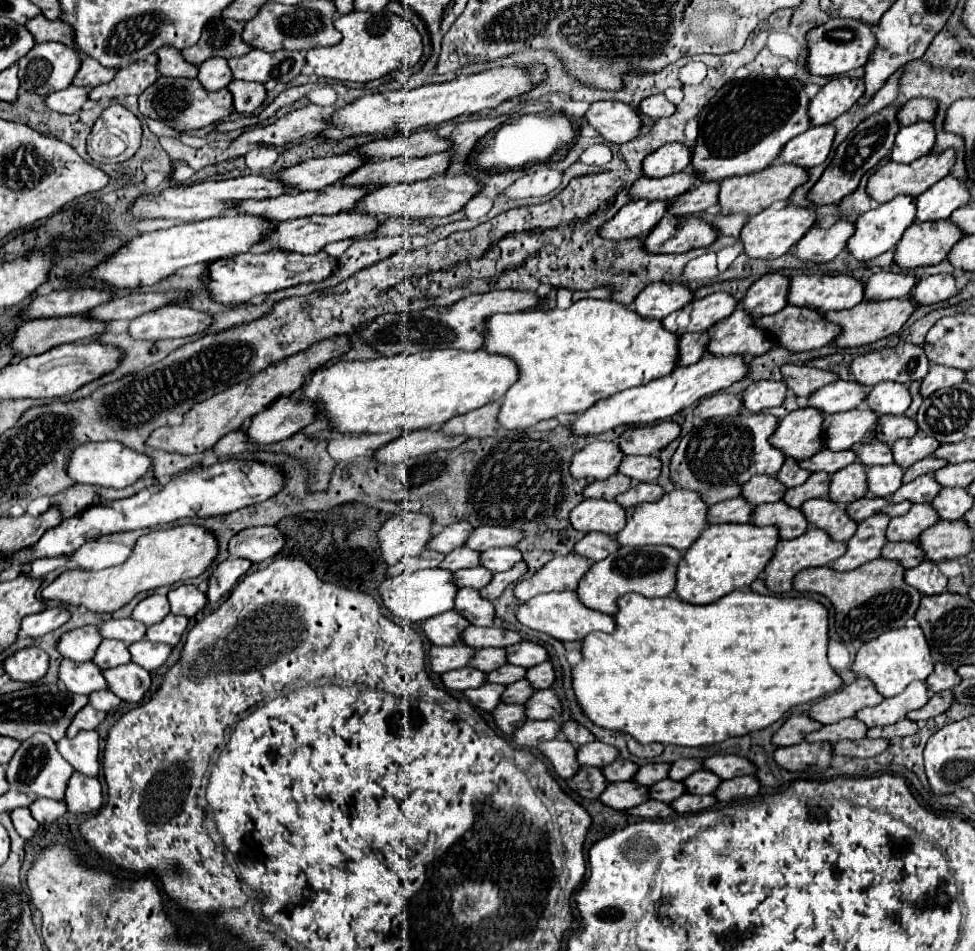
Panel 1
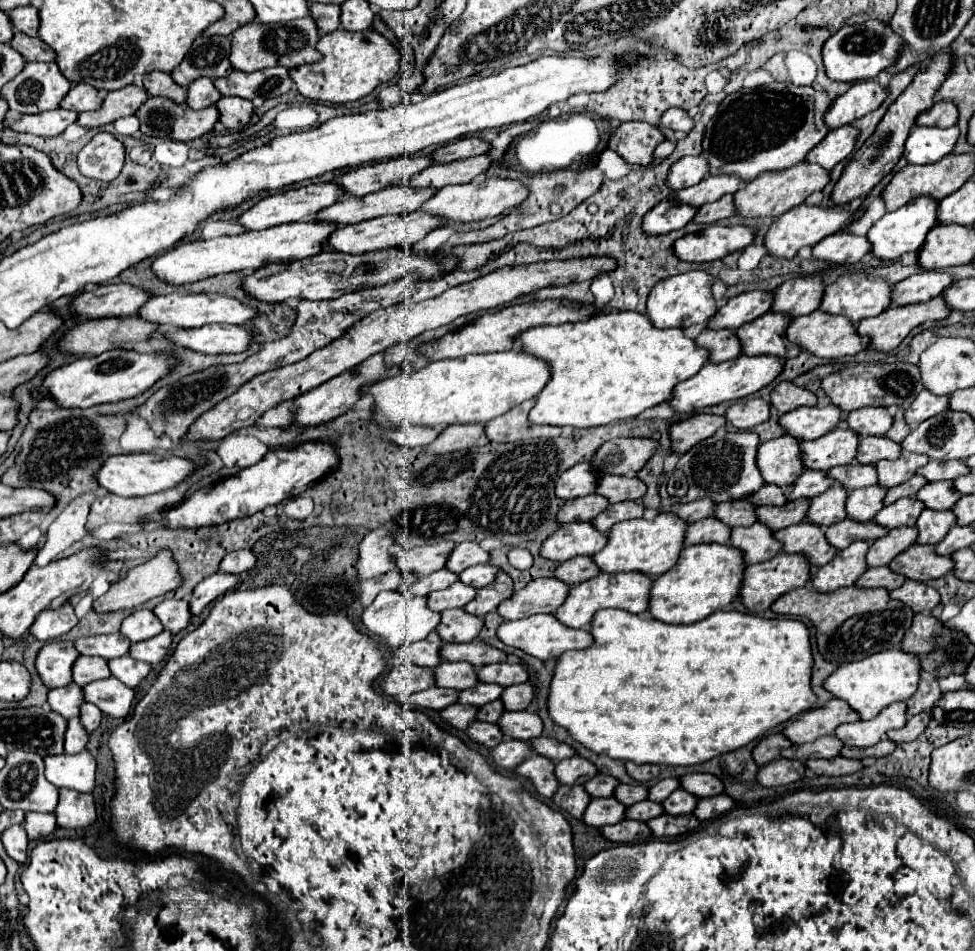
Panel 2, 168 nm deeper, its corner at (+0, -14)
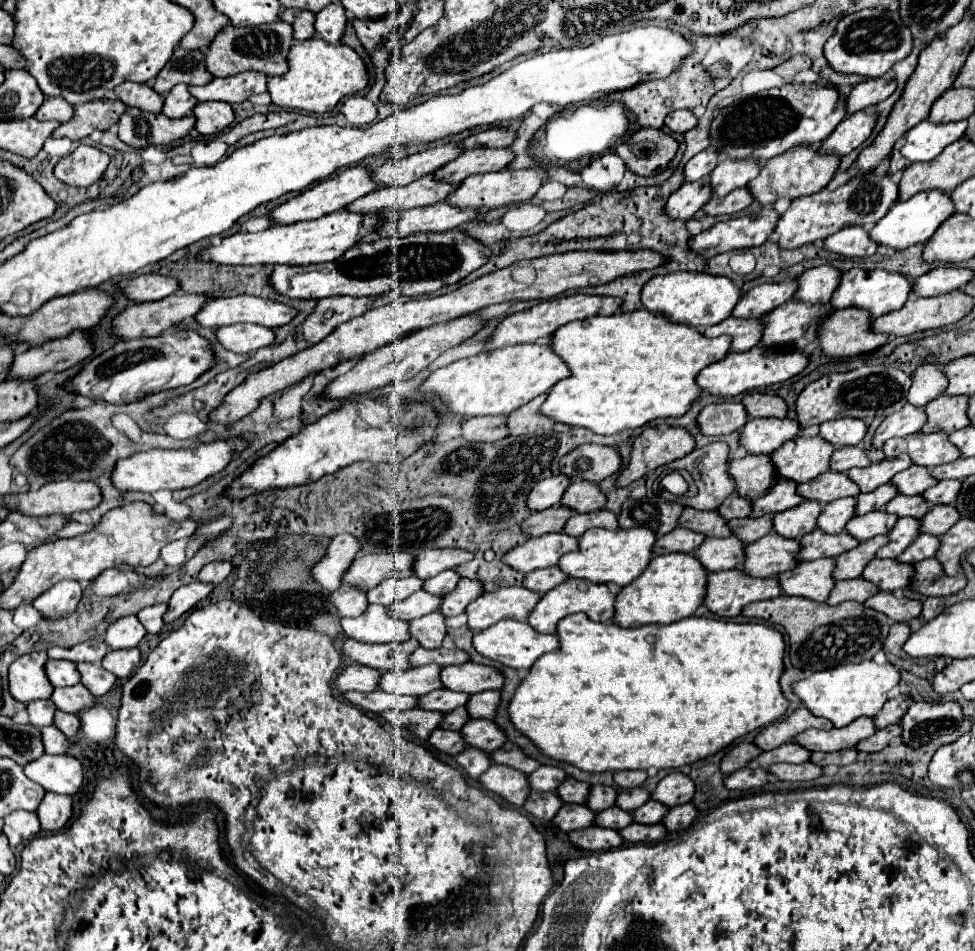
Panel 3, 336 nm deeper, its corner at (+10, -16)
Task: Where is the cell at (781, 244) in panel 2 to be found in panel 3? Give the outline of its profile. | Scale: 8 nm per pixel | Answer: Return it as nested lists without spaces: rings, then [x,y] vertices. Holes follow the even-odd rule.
[[[871,170],[865,174],[853,176],[849,182],[835,190],[821,190],[817,194],[795,198],[789,210],[779,218],[775,232],[779,234],[781,248],[799,248],[809,242],[825,240],[827,236],[847,228],[847,226],[863,226],[871,230],[897,202],[899,186],[891,180],[889,172]]]

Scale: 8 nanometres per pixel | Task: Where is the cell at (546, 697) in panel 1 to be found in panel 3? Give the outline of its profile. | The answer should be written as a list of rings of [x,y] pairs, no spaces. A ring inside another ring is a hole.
[[[469,720],[459,732],[467,746],[483,752],[493,752],[507,742],[505,734],[491,720]]]

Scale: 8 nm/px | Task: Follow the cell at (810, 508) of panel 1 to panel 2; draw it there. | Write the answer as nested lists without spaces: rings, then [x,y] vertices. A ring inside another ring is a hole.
[[[807,520],[787,526],[783,530],[777,530],[775,538],[779,538],[785,544],[783,550],[787,554],[803,552],[809,558],[811,566],[825,566],[837,554],[835,546],[829,544],[825,536],[825,528]]]

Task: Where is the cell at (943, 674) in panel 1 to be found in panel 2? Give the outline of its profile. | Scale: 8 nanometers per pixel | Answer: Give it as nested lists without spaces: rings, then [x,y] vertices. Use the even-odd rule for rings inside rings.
[[[937,678],[921,680],[917,692],[907,700],[909,716],[925,712],[925,710],[931,710],[941,700],[941,696],[943,696],[943,692],[941,692],[941,688],[937,684]]]

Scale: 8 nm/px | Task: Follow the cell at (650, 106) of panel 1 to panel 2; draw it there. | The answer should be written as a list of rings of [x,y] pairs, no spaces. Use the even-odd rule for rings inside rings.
[[[669,108],[663,116],[661,116],[661,126],[671,128],[671,130],[681,130],[681,132],[689,132],[693,128],[693,118],[679,108]]]

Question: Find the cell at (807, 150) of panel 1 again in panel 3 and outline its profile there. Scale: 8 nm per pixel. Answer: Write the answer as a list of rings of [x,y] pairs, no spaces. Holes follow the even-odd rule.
[[[875,108],[869,110],[859,110],[855,114],[849,114],[837,128],[835,132],[821,144],[821,150],[827,154],[839,154],[845,156],[857,146],[861,146],[873,132],[877,124],[879,114]]]

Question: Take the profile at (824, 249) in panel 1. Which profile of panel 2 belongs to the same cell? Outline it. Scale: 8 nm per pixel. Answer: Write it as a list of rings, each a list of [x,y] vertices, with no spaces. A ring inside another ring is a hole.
[[[841,232],[817,242],[813,246],[813,258],[831,264],[855,264],[865,254],[869,254],[869,250],[871,246],[865,236],[853,236]]]

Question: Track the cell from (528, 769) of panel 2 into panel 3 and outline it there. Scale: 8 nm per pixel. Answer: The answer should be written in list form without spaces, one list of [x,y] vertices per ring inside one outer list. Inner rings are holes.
[[[497,764],[479,776],[477,782],[483,790],[507,800],[507,804],[513,808],[521,808],[531,792],[527,776],[521,776],[521,772],[513,772],[513,768],[501,768]]]

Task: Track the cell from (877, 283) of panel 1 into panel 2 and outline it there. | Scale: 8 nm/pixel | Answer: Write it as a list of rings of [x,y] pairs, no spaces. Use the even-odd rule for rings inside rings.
[[[919,272],[901,280],[891,290],[891,306],[909,306],[929,302],[931,298],[939,296],[953,278],[945,272]]]

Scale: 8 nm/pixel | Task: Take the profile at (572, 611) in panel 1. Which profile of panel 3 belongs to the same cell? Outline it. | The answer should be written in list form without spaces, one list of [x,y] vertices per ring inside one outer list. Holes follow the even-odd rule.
[[[501,620],[481,632],[477,632],[473,636],[473,648],[489,658],[489,660],[495,660],[495,662],[501,662],[503,666],[509,666],[509,668],[531,668],[533,662],[545,654],[545,652],[553,652],[553,648],[557,648],[557,636],[551,636],[551,634],[539,634],[535,632],[533,628],[529,628],[527,622],[517,622],[517,620]]]

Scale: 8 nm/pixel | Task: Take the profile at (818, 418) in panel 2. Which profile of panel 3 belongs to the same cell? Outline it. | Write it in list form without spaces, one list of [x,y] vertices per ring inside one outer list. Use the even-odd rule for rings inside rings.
[[[749,418],[747,424],[739,430],[739,444],[747,450],[747,454],[771,454],[785,440],[799,434],[797,420],[765,420],[765,418]]]

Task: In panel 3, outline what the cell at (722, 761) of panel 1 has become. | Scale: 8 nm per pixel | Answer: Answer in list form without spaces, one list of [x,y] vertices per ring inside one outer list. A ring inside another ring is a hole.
[[[673,772],[673,774],[667,774],[649,794],[651,800],[671,808],[671,806],[677,806],[677,804],[687,804],[691,802],[693,798],[693,792],[695,792],[695,784],[689,776],[685,774],[679,774],[679,772]]]

